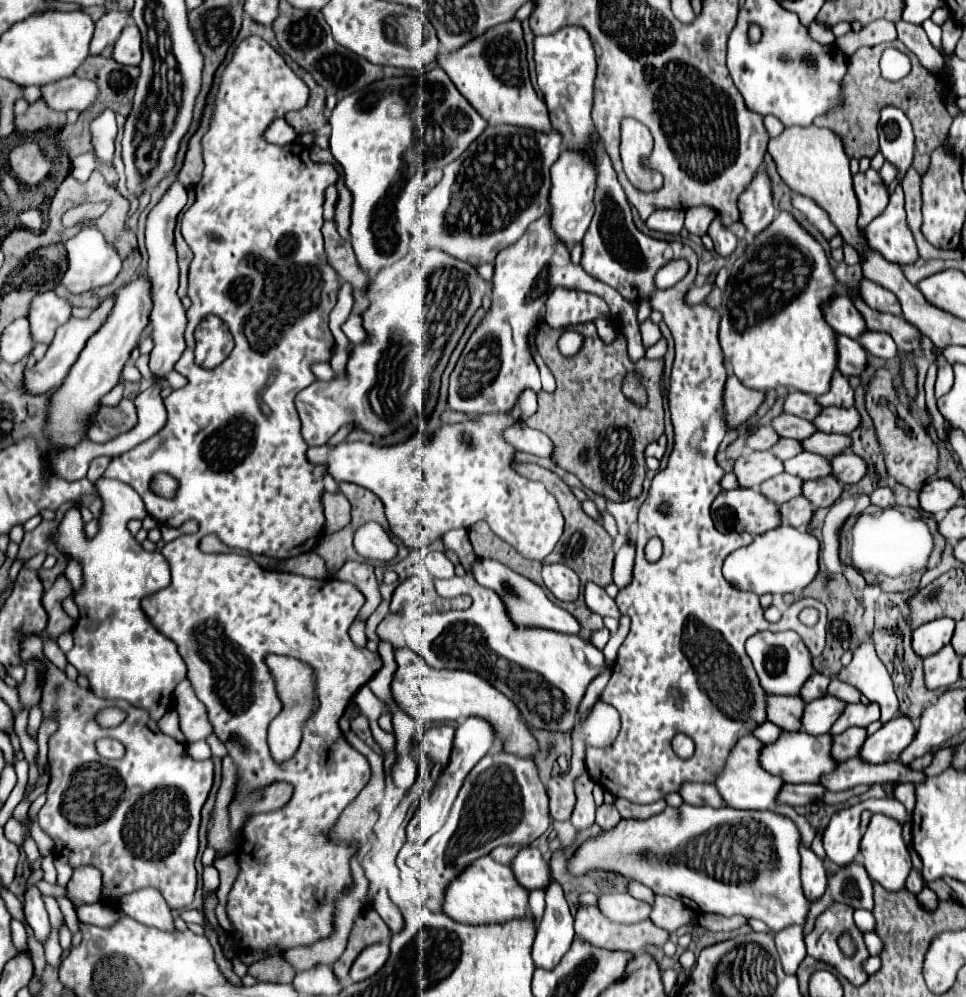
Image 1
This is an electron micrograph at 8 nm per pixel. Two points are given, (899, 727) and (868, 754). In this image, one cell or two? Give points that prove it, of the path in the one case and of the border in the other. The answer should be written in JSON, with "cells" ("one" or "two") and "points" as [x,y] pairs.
{"cells":"one","points":[[898,727]]}

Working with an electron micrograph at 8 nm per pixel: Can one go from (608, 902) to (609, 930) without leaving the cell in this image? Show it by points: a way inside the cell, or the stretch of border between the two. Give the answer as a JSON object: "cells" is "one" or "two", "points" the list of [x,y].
{"cells":"two","points":[[598,905],[598,908],[610,920],[616,921],[618,924],[640,923],[650,918]]}

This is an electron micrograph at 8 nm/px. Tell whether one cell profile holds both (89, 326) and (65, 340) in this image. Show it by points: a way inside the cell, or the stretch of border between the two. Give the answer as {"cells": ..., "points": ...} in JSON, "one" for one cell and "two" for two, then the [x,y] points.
{"cells":"one","points":[[77,331]]}

